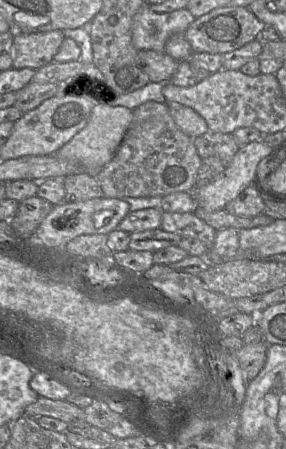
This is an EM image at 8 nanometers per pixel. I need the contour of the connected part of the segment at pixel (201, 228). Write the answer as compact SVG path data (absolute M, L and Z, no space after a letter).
M163 212L160 229L180 237L200 240L207 247L207 253L212 248L216 235L216 230L194 213Z

